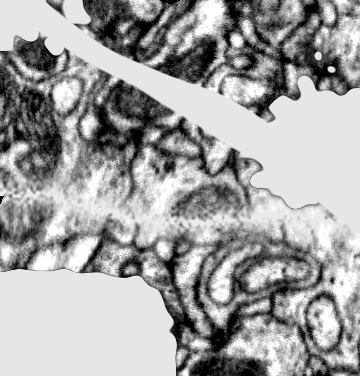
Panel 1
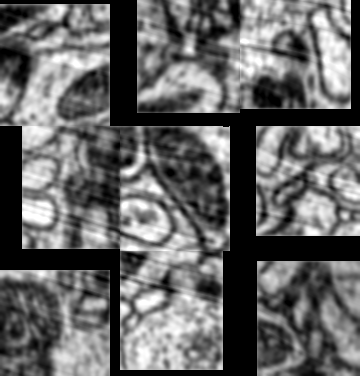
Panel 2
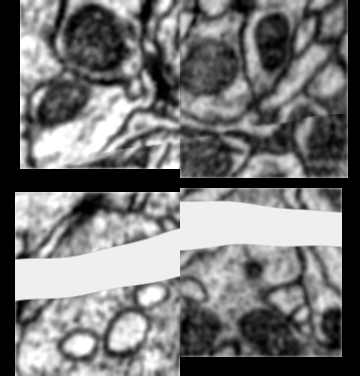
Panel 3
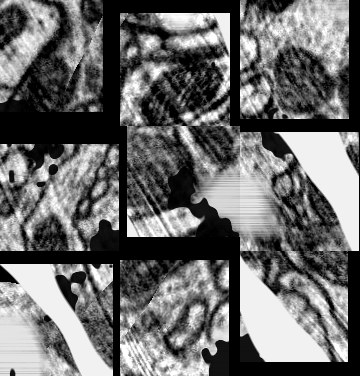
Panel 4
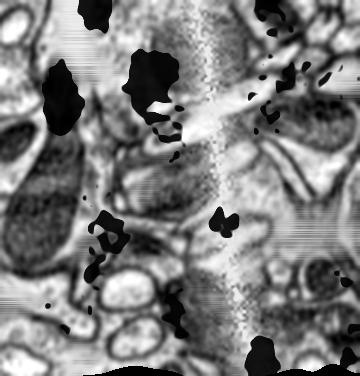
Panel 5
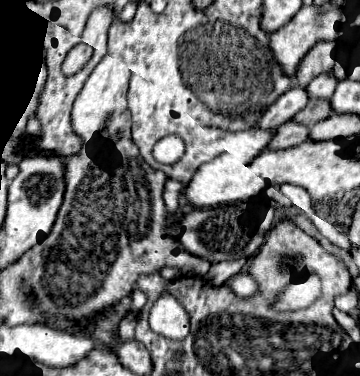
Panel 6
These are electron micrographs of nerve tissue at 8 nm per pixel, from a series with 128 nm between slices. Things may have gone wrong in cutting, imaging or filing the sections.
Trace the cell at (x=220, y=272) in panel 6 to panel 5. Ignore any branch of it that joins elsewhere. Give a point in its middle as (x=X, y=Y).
(x=246, y=149)

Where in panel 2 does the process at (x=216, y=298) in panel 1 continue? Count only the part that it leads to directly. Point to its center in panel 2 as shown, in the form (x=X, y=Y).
(x=269, y=148)

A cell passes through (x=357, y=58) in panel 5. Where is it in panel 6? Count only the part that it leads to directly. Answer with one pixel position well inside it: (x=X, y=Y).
(x=338, y=127)

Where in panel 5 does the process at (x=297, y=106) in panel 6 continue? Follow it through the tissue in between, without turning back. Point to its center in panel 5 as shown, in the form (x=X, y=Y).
(x=277, y=61)

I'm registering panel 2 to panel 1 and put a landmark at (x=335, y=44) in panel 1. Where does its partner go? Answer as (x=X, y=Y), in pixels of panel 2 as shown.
(x=94, y=185)

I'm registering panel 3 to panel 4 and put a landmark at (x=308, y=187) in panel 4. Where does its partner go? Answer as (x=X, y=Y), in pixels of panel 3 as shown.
(x=319, y=303)

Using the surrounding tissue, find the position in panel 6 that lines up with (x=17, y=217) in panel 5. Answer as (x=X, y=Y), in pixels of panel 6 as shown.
(x=63, y=244)

